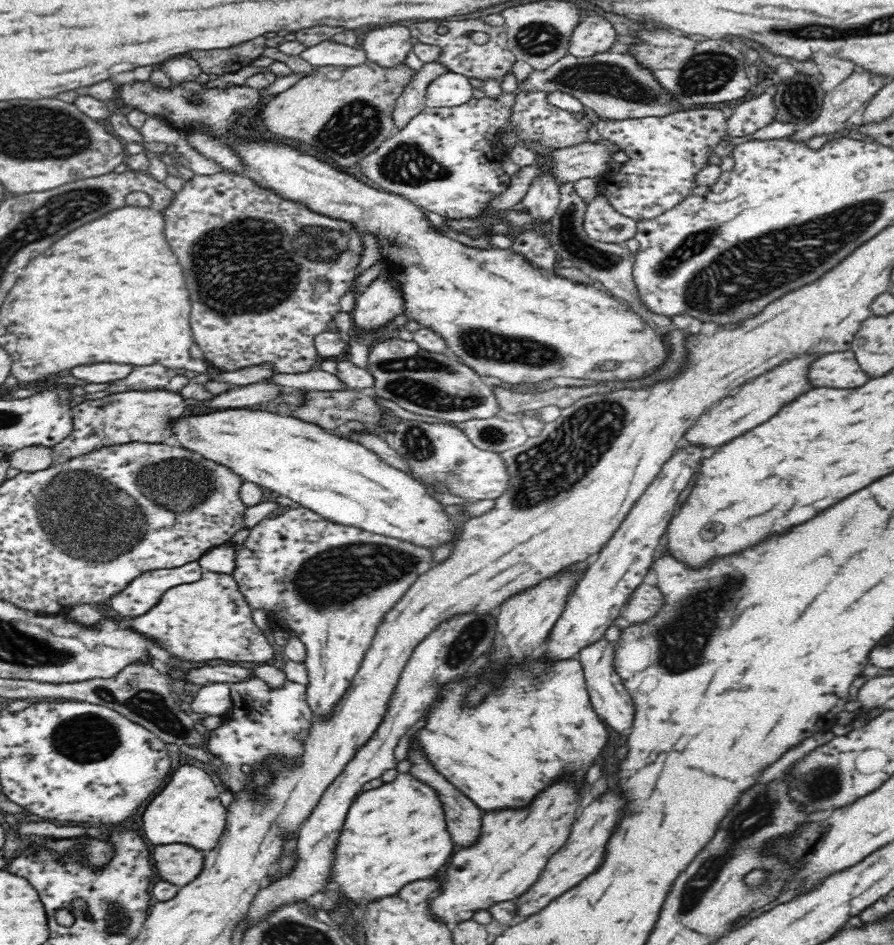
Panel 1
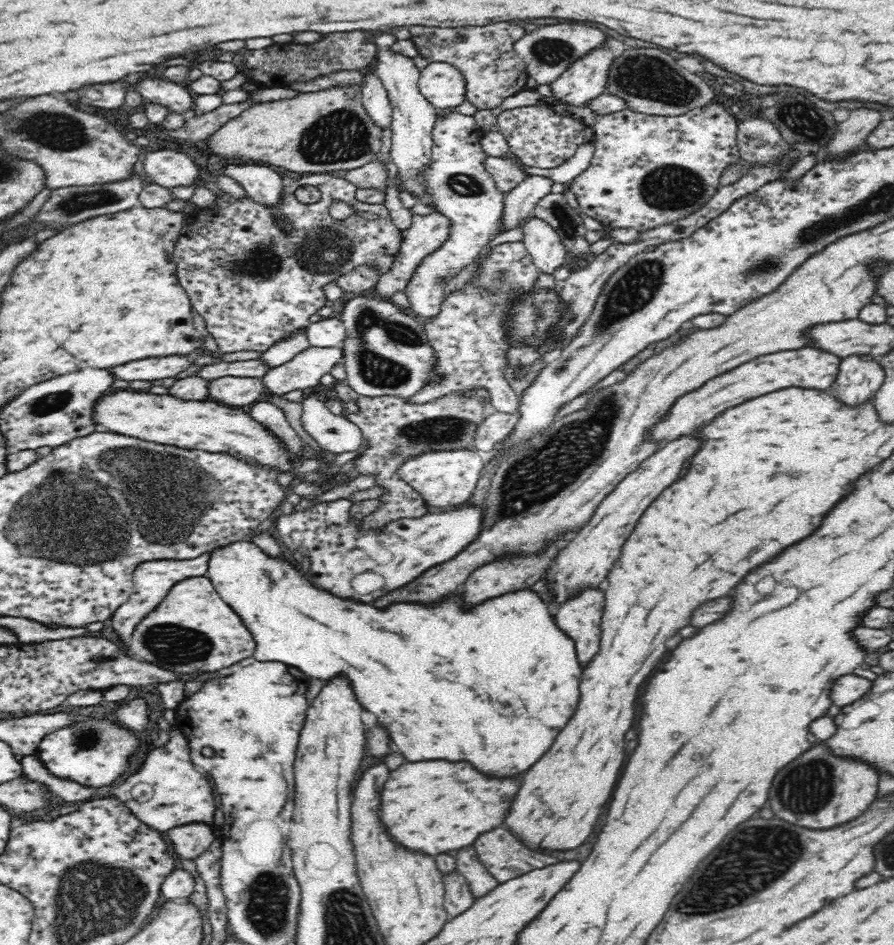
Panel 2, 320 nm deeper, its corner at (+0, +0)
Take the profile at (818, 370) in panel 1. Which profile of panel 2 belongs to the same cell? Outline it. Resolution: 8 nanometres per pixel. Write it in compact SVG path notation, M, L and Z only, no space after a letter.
M810 346L796 348L796 350L782 350L782 352L758 357L720 376L710 378L700 388L677 398L676 402L670 406L668 414L662 416L656 424L652 424L646 430L644 441L658 443L659 448L662 448L674 439L694 433L710 422L714 416L724 412L726 408L738 406L746 400L752 400L762 394L788 388L788 386L824 390L832 384L834 372L837 372L840 364L841 359L838 357Z

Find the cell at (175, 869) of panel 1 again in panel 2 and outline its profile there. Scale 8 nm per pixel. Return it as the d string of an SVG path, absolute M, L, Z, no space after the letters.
M190 822L168 831L168 838L181 858L195 859L212 845L217 833L205 822Z

